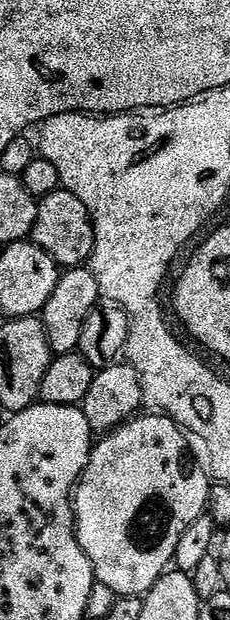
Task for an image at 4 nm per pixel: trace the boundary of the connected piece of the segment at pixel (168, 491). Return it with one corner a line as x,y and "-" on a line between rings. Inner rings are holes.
136,417
126,422
113,433
103,436
102,441
93,446
90,451
90,458
84,467
82,477
78,480
77,486
72,494
72,504
74,507
74,528
78,534
78,542
88,555
88,559
94,568
94,576
97,581
112,587
112,591
119,597
142,597
151,589
156,582
162,578
163,573
171,568
172,562
177,555
177,544
180,543
180,537
188,531
190,525
196,523
198,519
207,512
209,503
209,493
212,486
211,478
198,472
198,469
191,466
187,460
185,450
183,449
184,432
174,429
169,421
164,420
145,420
139,421

